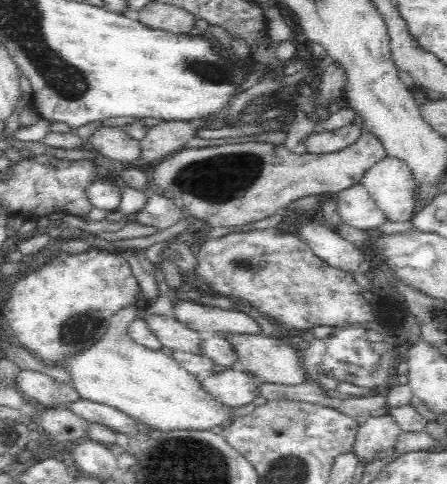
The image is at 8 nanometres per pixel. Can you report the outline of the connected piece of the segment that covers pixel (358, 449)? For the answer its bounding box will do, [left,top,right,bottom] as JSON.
[351,415,401,463]

